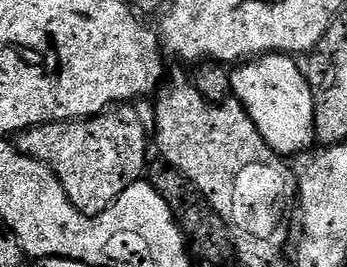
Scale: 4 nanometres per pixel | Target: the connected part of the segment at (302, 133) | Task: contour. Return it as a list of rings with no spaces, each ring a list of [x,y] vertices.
[[[268,53],[245,61],[230,72],[233,97],[246,109],[248,118],[254,122],[255,128],[262,134],[269,148],[284,158],[308,149],[316,140],[313,126],[313,94],[305,71],[293,60],[295,59],[287,53]]]

